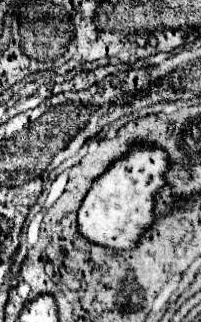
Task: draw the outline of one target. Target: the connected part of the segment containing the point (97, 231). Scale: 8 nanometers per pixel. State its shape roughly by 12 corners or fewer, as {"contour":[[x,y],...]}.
{"contour":[[145,144],[93,182],[79,232],[129,250],[153,222],[165,152]]}

